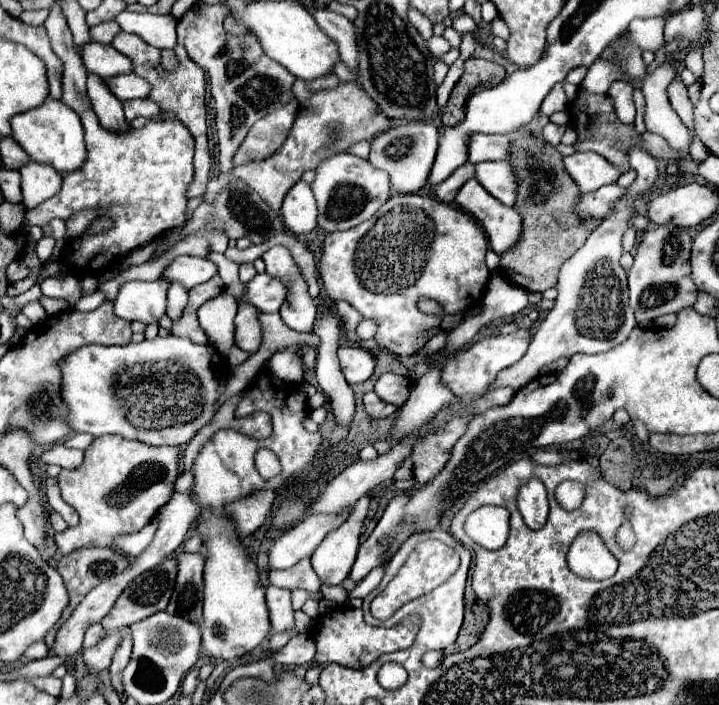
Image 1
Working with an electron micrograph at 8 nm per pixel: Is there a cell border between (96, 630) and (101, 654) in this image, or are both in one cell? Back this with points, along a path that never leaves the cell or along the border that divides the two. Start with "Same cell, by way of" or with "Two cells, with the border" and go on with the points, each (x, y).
Two cells, with the border (82, 650), (90, 649), (91, 647), (94, 647), (96, 644), (99, 644), (99, 641), (102, 641), (109, 633)

